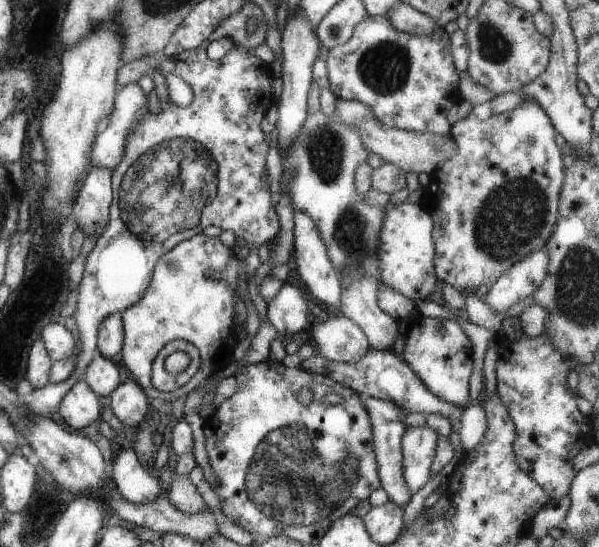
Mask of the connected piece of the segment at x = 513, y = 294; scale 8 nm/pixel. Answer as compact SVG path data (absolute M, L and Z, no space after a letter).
M545 247L531 252L525 260L513 264L501 278L489 286L485 299L493 311L503 314L513 305L533 295L545 279L549 254Z

